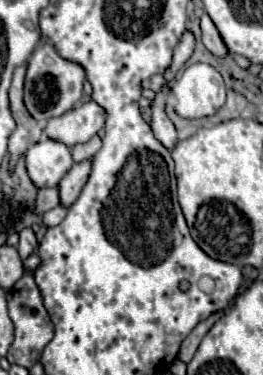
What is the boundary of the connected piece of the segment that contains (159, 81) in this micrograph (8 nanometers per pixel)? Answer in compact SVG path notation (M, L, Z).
M156 74L156 76L148 78L148 80L144 80L144 82L142 82L142 86L144 86L144 88L150 88L150 90L154 90L154 92L158 92L158 90L162 90L162 88L170 86L170 82L168 82L162 74Z

